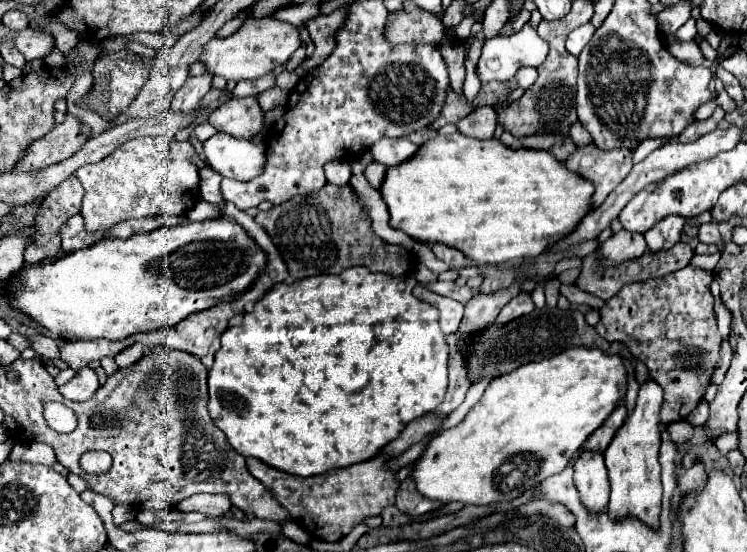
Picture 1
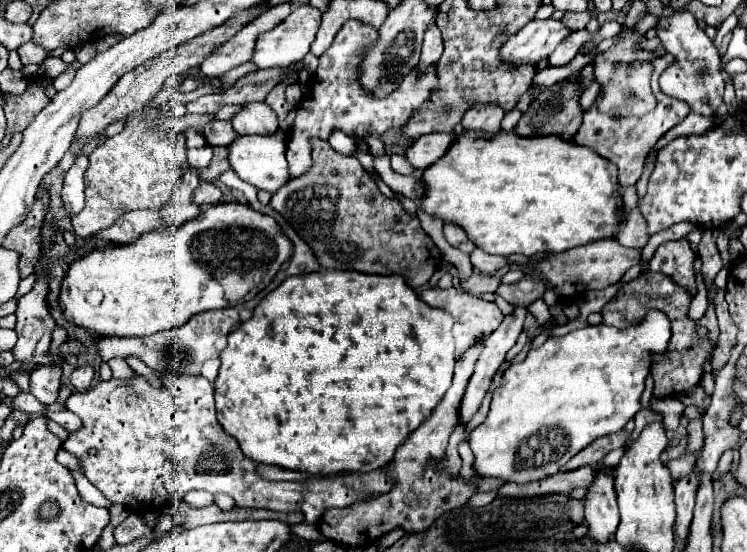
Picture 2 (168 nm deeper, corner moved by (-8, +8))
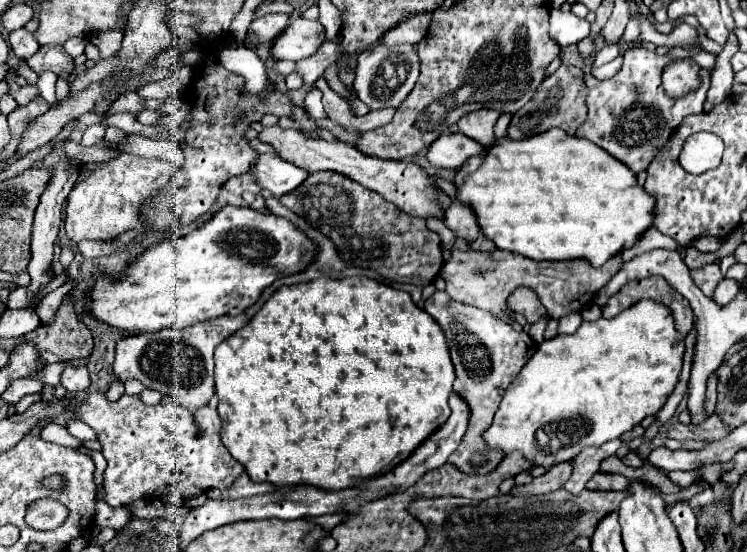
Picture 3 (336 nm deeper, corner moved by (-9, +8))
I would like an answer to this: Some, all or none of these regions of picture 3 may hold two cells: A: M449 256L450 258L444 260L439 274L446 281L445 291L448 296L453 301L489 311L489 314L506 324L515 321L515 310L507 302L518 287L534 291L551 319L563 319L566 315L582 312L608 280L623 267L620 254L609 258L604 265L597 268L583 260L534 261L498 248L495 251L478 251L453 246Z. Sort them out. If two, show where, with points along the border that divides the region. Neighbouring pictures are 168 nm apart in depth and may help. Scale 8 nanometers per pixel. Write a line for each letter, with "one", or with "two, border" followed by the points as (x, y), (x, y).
A: one

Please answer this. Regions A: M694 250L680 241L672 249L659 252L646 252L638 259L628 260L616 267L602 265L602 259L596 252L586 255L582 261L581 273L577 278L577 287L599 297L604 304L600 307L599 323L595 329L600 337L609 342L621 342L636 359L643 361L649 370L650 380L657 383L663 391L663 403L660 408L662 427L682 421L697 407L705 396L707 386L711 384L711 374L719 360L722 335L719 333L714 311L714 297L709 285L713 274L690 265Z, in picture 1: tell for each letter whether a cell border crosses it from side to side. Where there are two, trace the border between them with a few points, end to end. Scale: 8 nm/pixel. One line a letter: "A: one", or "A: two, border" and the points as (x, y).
A: two, border (689, 264), (683, 268), (673, 270), (662, 277), (628, 282), (616, 294), (604, 301)

